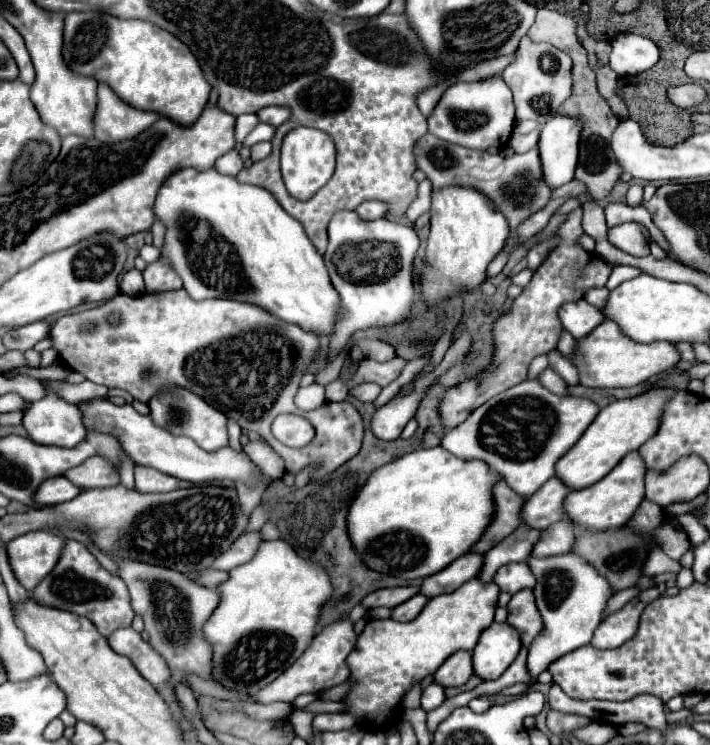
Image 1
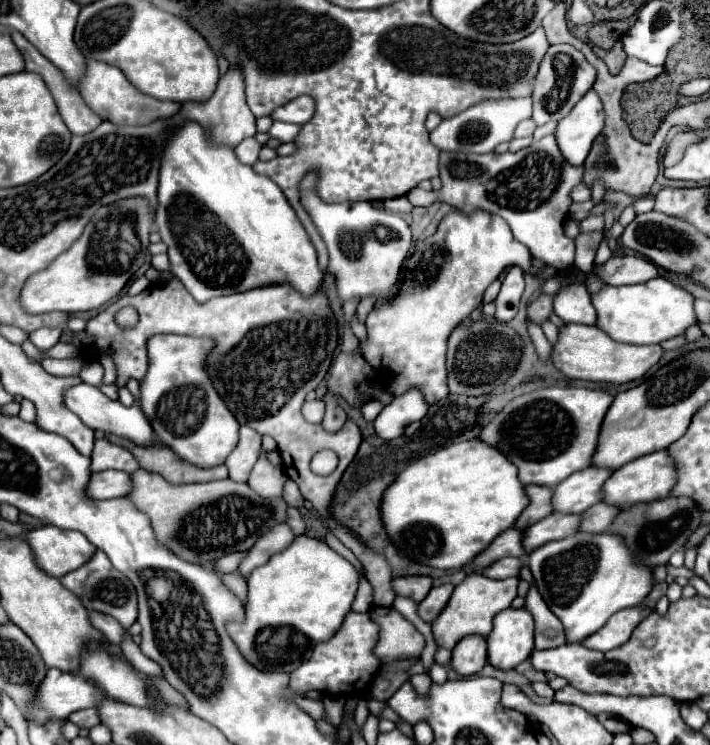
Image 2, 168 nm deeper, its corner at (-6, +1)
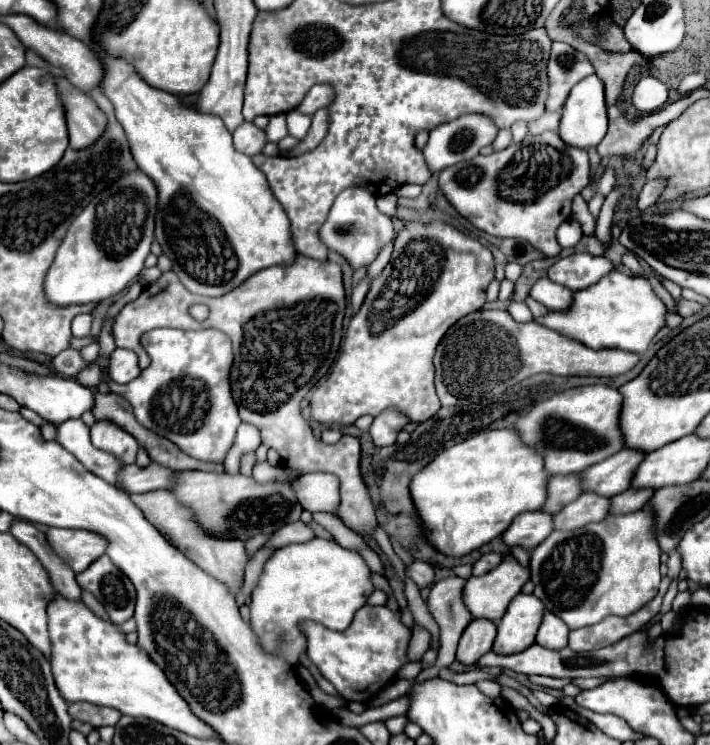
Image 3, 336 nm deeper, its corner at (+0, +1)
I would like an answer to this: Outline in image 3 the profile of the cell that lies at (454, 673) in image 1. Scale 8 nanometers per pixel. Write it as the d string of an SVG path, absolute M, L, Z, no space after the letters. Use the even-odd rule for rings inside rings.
M474 619L460 637L456 661L460 661L464 667L476 665L476 661L492 649L494 637L496 637L496 625L492 621Z

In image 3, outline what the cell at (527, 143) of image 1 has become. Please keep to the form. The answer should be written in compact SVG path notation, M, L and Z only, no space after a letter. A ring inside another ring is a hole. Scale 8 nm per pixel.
M544 113L540 119L528 123L528 133L540 135L544 131L556 131L558 123L560 123L560 113Z

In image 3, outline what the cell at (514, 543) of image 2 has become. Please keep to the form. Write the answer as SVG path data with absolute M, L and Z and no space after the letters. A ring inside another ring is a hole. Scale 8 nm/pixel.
M528 511L512 521L512 525L502 533L502 541L508 547L522 547L526 551L532 551L550 533L552 533L552 515Z

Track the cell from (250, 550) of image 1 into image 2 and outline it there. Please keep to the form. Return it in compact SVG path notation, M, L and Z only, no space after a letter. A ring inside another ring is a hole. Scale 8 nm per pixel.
M286 523L276 525L274 529L270 529L266 535L262 535L254 543L254 547L248 553L248 557L240 565L240 573L244 577L248 577L256 567L264 565L274 553L280 553L280 549L286 549L294 539L296 539L296 535Z

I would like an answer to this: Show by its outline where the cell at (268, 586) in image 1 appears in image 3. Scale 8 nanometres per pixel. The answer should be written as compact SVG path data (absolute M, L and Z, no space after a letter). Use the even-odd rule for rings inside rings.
M318 537L306 543L286 545L274 551L264 563L262 575L252 591L250 625L266 653L282 657L294 667L300 655L306 653L306 637L300 631L300 623L314 621L328 629L344 631L354 613L366 605L372 589L370 569L356 551Z

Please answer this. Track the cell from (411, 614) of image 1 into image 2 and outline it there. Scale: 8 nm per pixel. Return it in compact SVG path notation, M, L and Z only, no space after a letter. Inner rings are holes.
M450 583L440 585L440 587L432 587L432 591L428 593L428 597L426 597L426 599L420 603L420 607L418 607L420 617L422 617L426 623L432 623L432 621L442 613L442 609L446 607L452 591L454 591L454 585L450 585Z

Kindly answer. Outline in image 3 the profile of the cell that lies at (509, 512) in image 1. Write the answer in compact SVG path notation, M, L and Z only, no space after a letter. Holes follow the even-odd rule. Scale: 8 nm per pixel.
M568 475L568 477L550 477L548 479L548 497L544 501L544 505L540 507L540 511L546 513L558 513L564 505L568 505L568 501L574 501L576 497L580 497L582 489L580 489L580 475Z

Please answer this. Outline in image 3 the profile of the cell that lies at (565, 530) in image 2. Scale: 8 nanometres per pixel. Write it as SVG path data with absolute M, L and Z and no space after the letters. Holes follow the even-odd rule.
M582 493L554 515L554 531L574 531L608 515L608 499L596 493Z

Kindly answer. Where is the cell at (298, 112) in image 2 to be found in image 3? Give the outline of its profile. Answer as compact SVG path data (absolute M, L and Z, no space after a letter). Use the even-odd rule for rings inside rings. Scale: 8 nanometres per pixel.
M314 85L306 97L302 99L302 103L296 107L296 111L300 111L302 115L312 117L318 109L330 105L332 101L332 89L328 89L328 85Z

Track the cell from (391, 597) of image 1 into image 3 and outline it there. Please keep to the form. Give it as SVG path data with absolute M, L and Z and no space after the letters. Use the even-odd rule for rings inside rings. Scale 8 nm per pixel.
M414 561L414 563L410 563L410 565L406 567L406 575L408 575L420 589L424 589L424 587L428 587L428 585L434 583L434 569L432 569L432 565L428 565L428 563L424 563L424 561Z

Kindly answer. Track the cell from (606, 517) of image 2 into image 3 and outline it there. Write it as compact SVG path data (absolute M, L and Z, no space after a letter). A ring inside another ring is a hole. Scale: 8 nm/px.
M626 489L624 493L614 495L610 499L610 515L640 511L648 503L648 497L652 497L652 493L652 489Z

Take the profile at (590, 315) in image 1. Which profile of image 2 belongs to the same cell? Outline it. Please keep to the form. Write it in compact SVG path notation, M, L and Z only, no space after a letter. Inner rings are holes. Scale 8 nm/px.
M568 285L554 295L554 313L564 323L596 323L596 309L592 307L590 293L586 293L584 285Z

